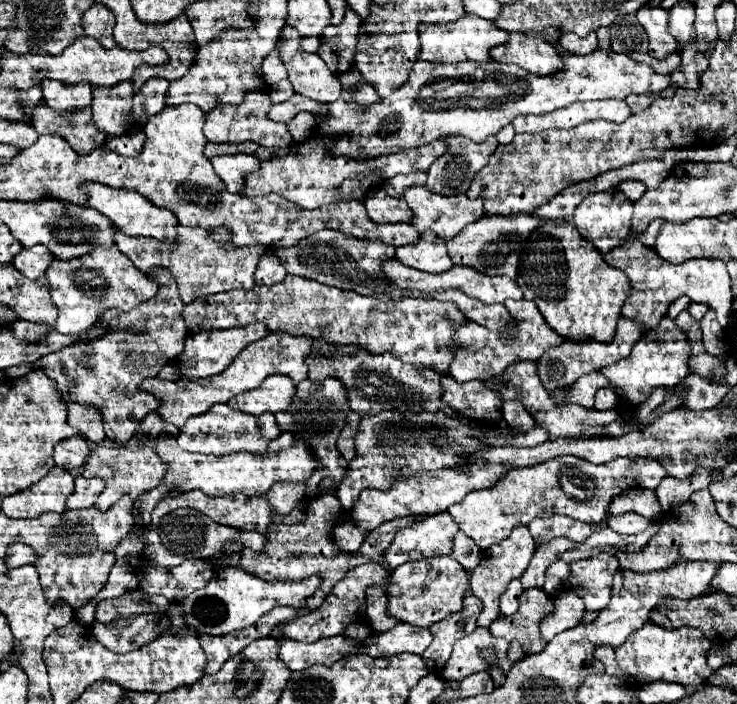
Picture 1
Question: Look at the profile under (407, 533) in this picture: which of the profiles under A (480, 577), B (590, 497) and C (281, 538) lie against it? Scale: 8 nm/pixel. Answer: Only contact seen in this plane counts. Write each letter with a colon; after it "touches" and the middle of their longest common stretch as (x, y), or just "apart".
A: apart
B: touches (453, 519)
C: touches (395, 536)

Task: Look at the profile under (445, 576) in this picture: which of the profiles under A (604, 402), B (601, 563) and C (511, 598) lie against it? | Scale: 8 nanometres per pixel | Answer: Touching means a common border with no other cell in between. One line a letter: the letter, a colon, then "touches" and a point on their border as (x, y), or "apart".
A: apart
B: apart
C: apart

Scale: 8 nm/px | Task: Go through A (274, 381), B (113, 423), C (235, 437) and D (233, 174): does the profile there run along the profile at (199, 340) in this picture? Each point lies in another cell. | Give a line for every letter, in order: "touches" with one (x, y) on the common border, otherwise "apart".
A: apart
B: touches (183, 348)
C: apart
D: apart

